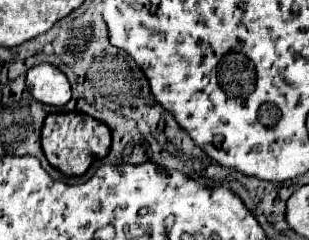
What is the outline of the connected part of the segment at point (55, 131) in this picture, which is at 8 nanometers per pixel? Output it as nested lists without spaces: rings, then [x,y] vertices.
[[[51,113],[41,131],[41,147],[51,167],[63,175],[83,175],[93,161],[101,161],[109,153],[111,131],[107,125],[79,113]]]

